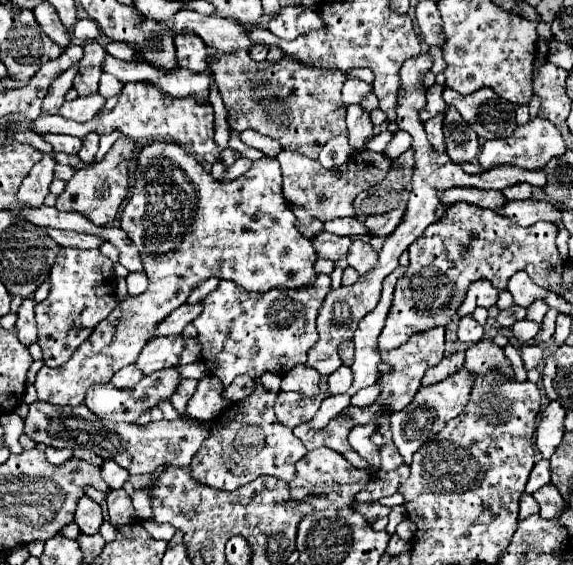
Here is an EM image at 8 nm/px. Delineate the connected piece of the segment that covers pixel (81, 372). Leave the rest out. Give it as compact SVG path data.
M154 141L154 145L148 143L148 145L140 151L140 155L138 155L136 185L134 185L132 197L130 197L130 201L128 201L124 213L122 213L122 225L120 225L120 227L128 233L128 237L130 237L130 239L134 241L134 245L140 249L140 257L142 257L142 263L144 263L144 271L146 271L146 275L148 275L148 289L146 289L142 295L126 297L124 301L120 301L120 303L112 309L112 313L110 313L104 321L100 321L100 323L96 325L94 333L74 351L72 359L66 361L62 367L52 369L52 367L44 365L44 367L38 371L36 383L34 383L34 385L36 385L36 389L38 389L38 399L40 399L40 401L52 403L52 405L80 405L80 403L84 403L86 391L88 391L92 385L96 385L96 383L108 383L110 377L112 377L118 369L122 369L122 367L126 367L126 365L132 365L132 363L136 361L138 353L142 351L142 347L146 345L146 341L152 337L154 325L158 325L158 321L162 321L166 315L170 315L178 305L186 303L186 297L190 295L190 291L192 291L194 287L198 287L202 281L206 281L208 277L230 279L230 281L234 281L238 287L242 287L242 289L246 289L246 291L254 291L254 293L266 293L266 291L270 291L270 289L274 289L274 287L288 287L288 289L292 289L292 287L310 285L310 281L314 281L314 277L316 277L316 273L314 273L316 253L314 253L314 249L312 249L312 245L310 245L310 239L306 239L306 237L298 231L298 227L296 227L294 211L290 209L288 201L286 201L284 195L282 195L280 165L278 165L276 159L270 159L270 157L262 157L262 159L256 161L256 167L252 169L252 177L242 175L242 177L238 177L238 179L234 179L234 181L224 183L224 181L214 179L214 177L212 177L196 159L192 159L180 145L174 145L174 143L168 143L168 141Z

